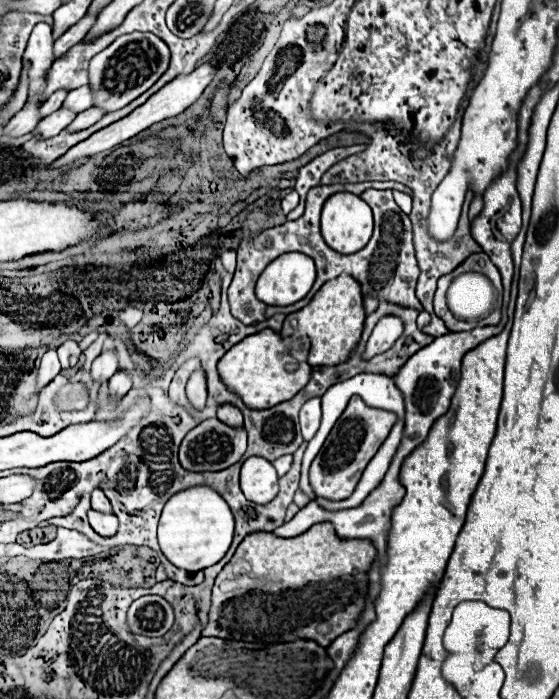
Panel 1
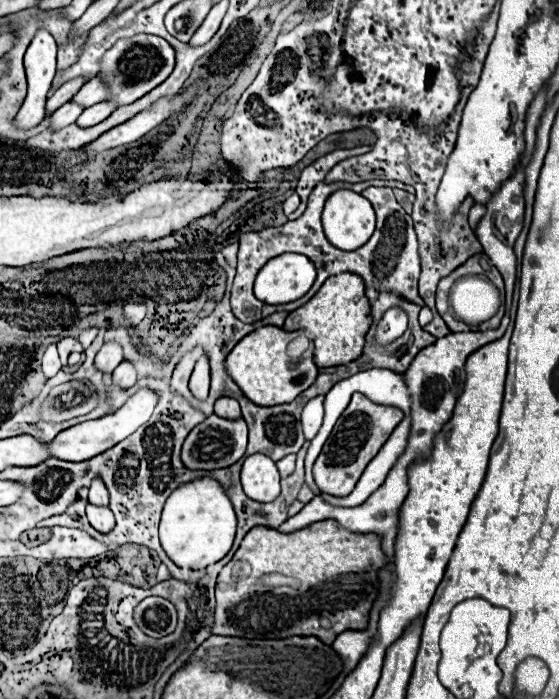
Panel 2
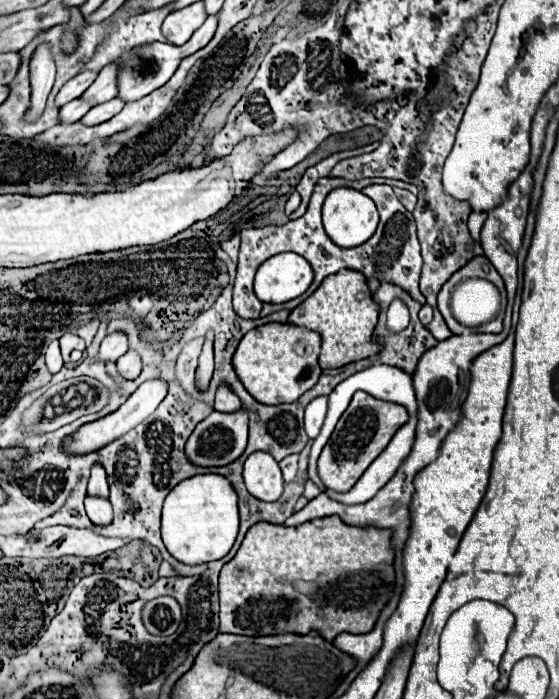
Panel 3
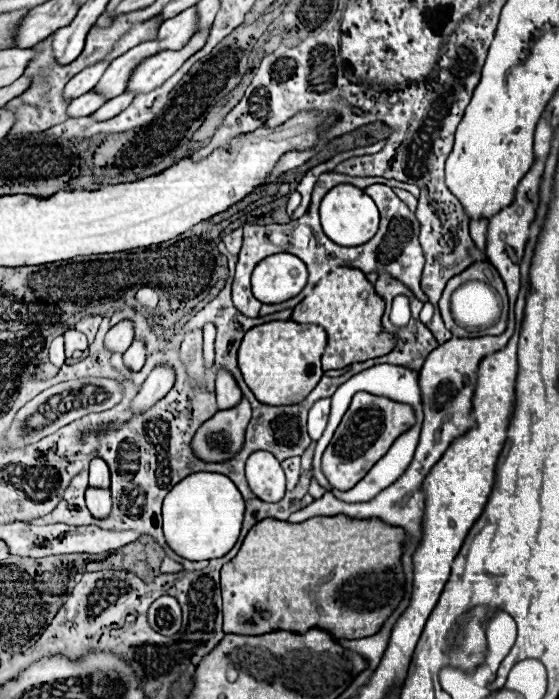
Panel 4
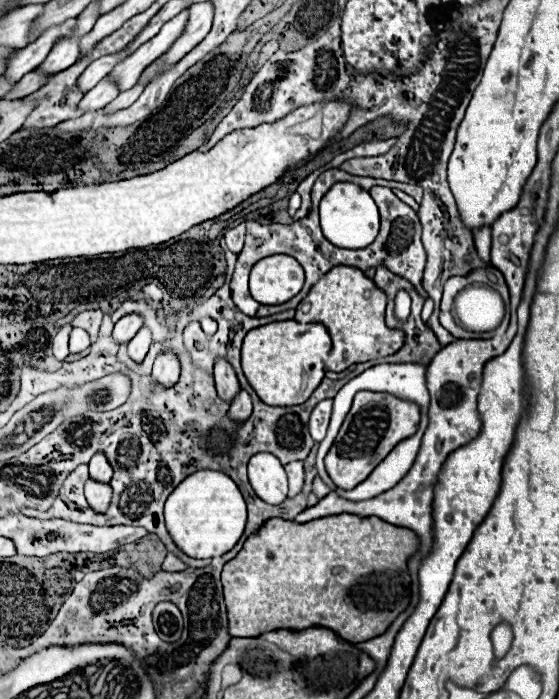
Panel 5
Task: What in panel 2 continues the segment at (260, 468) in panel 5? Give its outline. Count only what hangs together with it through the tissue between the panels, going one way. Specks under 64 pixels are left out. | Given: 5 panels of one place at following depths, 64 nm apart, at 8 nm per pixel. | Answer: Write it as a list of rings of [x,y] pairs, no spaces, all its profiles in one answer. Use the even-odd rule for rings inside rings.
[[[252,454],[242,466],[244,492],[256,502],[272,502],[280,494],[280,474],[276,462],[264,454]]]

